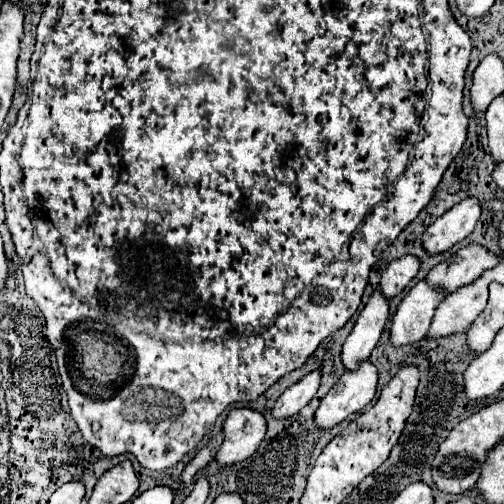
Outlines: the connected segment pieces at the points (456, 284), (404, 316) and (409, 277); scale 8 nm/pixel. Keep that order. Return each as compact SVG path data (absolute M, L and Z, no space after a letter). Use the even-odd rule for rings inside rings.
M468 244L468 246L460 248L448 260L434 266L428 272L426 280L432 286L442 286L448 292L454 292L454 290L474 282L476 278L480 278L480 274L484 270L494 268L500 262L502 262L502 258L498 254L494 254L494 252L490 252L486 246Z
M420 280L400 302L392 316L392 344L404 346L422 340L428 334L436 308L448 298L448 292L436 292L426 280Z
M412 254L392 260L382 272L382 280L380 280L380 288L384 296L394 298L396 294L400 294L416 278L418 270L420 270L420 260Z

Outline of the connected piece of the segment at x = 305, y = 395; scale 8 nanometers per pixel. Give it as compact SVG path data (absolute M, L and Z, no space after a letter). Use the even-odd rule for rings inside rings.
M312 370L300 382L286 388L284 394L276 400L272 414L276 418L288 418L300 412L316 396L318 386L320 386L320 374L322 374L320 370Z

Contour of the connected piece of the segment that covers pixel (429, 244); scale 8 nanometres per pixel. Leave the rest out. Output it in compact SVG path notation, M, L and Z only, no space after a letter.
M466 198L444 212L436 222L428 226L422 234L422 244L430 254L438 254L450 250L454 244L464 240L476 228L480 220L482 206L478 198Z

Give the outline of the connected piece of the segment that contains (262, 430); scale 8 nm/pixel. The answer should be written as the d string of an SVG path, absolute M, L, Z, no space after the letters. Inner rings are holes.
M232 408L224 422L224 442L214 456L220 464L236 464L256 452L266 436L266 418L252 408Z

